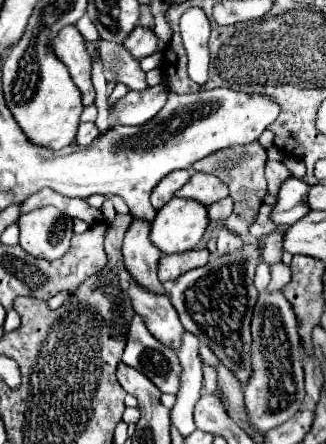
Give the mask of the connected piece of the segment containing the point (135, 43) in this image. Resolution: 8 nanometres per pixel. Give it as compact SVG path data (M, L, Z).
M136 27L132 33L124 39L124 47L130 51L132 57L142 59L146 55L152 55L156 51L156 33L152 29Z

